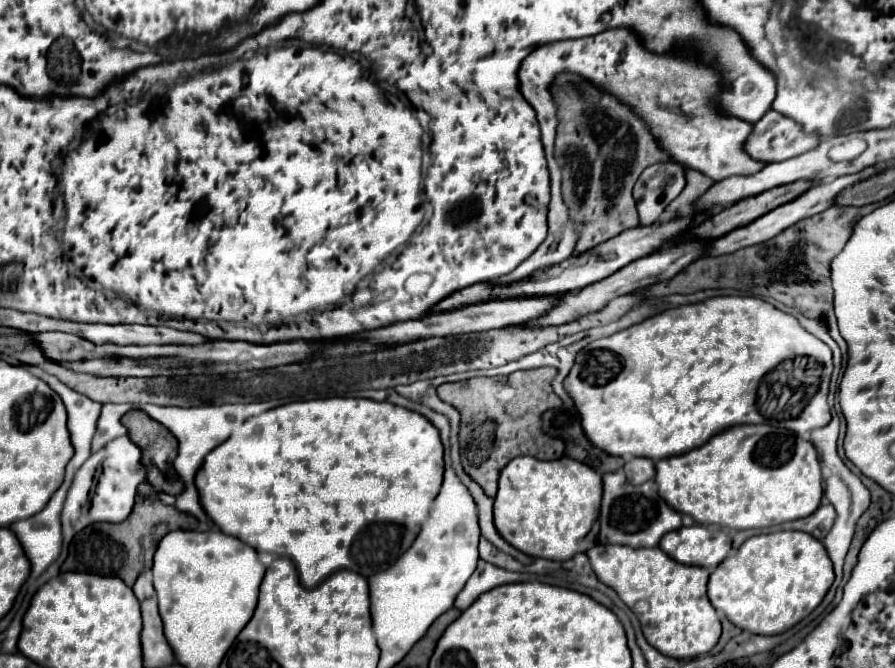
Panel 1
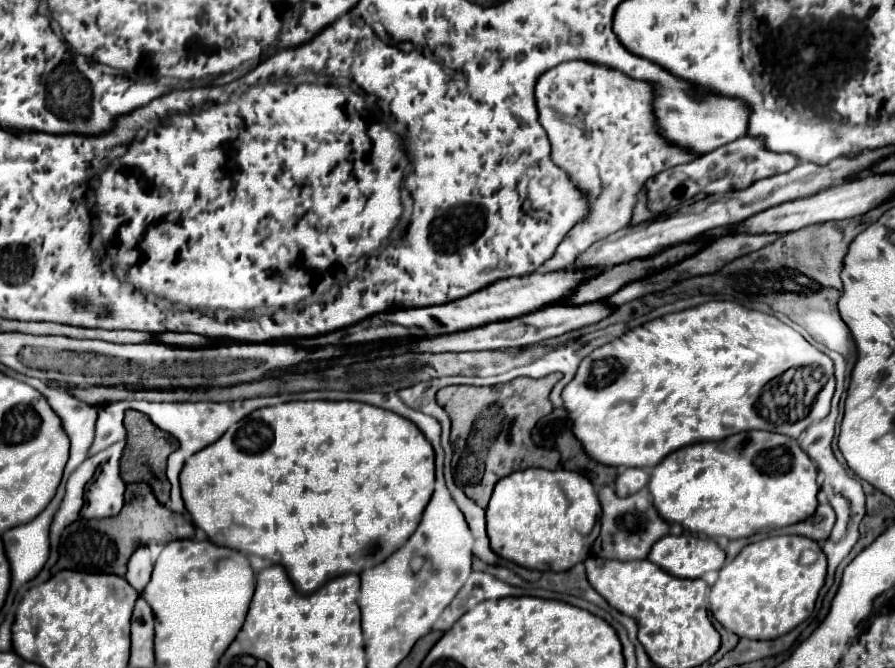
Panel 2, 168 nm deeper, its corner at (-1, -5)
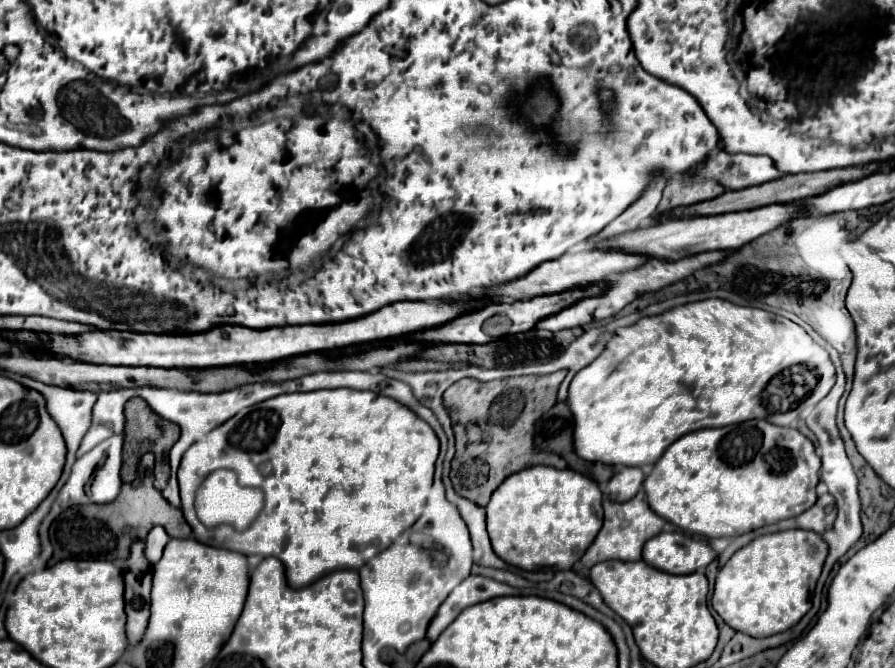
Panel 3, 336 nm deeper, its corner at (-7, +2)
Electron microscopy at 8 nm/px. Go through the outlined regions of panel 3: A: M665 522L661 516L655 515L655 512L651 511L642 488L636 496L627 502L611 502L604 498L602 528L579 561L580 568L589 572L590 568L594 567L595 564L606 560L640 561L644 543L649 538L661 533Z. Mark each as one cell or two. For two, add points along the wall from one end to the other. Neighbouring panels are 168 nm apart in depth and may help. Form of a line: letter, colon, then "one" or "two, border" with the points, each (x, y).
A: one

